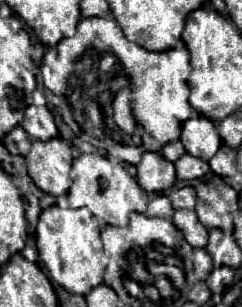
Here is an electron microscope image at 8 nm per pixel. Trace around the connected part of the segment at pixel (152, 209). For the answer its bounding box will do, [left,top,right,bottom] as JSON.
[147,194,173,218]

